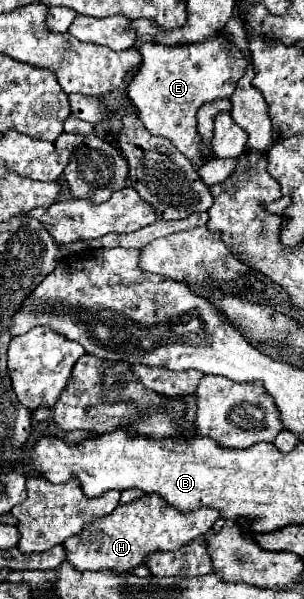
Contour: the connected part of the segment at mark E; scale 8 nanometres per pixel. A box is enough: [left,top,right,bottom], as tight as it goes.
[128,37,246,167]

